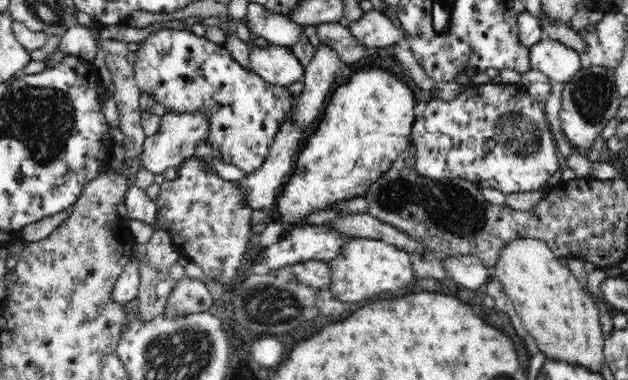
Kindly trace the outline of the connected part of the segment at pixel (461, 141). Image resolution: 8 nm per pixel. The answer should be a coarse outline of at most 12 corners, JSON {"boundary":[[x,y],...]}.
{"boundary":[[470,84],[413,123],[416,169],[503,194],[563,167],[545,106]]}

